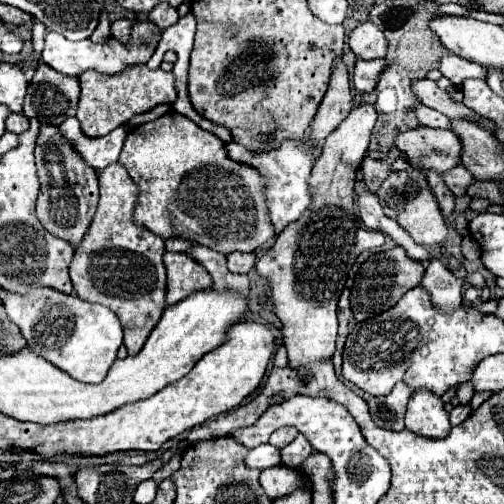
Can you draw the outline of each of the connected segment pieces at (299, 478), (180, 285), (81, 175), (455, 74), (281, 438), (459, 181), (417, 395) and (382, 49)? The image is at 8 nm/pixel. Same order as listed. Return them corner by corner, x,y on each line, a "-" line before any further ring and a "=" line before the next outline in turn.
275,466
275,468
267,468
265,472
261,472
259,478
263,490
267,492
267,496
271,500
281,498
283,494
299,488
301,484
307,484
307,488
312,491
311,480
308,476
303,475
296,469
287,468
287,466
=
167,252
163,262
167,268
167,304
175,304
195,290
211,288
211,274
185,252
=
41,124
35,144
35,164
41,182
41,192
45,192
37,198
35,216
51,234
67,240
69,244
79,244
97,208
97,172
83,162
81,154
71,146
71,142
59,132
57,126
51,124
=
445,54
441,58
439,70
455,86
461,86
463,80
469,80
469,78
481,78
481,80
485,80
485,76
487,76
485,70
479,64
471,64
469,60
463,60
463,58
455,56
455,54
=
283,426
283,428
279,428
279,430
275,430
275,432
271,434
269,442
271,442
273,446
277,446
277,448
283,448
283,446
287,446
295,436
297,436
297,430
295,430
295,428
=
463,164
445,172
443,180
455,196
463,196
465,190
473,184
473,176
471,176
471,172
467,172
467,168
463,168
=
413,390
411,400
407,404
405,428
429,436
429,438
445,438
451,430
449,414
443,408
441,396
435,396
427,390
=
369,20
353,28
353,32
349,34
349,46
357,54
357,58
363,60
383,58
387,52
387,40
383,32
379,32
379,28
375,28
375,24
371,24

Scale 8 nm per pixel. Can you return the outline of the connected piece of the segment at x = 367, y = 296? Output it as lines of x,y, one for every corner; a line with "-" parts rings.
399,246
367,258
361,264
361,268
355,276
355,284
351,288
351,308
353,308
353,314
355,314
357,322
373,318
373,316
389,310
391,306
395,306
399,302
399,298
403,296
403,292
415,288
421,282
423,272
425,272
423,264
411,260
405,254
405,250
399,248

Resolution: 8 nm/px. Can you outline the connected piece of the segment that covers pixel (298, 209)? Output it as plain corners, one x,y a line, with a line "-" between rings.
309,138
301,140
283,140
279,150
271,152
251,152
245,150
239,142
229,142
227,144
229,158
235,162
243,162
249,166
255,166
263,176
267,176
267,206
271,214
271,222
275,224
275,232
279,234
289,222
297,220
303,216
307,206
311,204
311,190
309,190
309,178
311,170
315,166
315,160
319,158
319,146
313,144

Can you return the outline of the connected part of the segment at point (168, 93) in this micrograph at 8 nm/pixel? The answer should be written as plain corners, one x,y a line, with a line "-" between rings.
145,64
127,66
125,72
113,76
103,76
101,72
87,70
79,74
79,82
81,82
81,98
75,116
81,122
81,130
91,138
109,134
111,130
129,122
133,116
143,114
155,108
157,104
173,104
177,96
173,72
165,72
161,68
151,70

